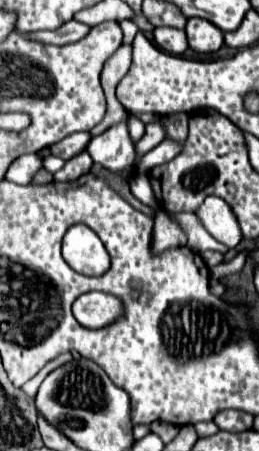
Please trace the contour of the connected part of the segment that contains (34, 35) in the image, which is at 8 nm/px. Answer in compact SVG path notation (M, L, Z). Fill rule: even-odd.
M70 20L66 24L62 24L58 30L50 32L50 30L42 30L42 32L30 32L30 34L24 34L28 40L34 40L34 42L42 42L42 44L56 44L56 46L64 46L64 44L70 44L70 42L76 42L80 38L84 38L88 34L90 26L82 24L82 22L76 22L76 20Z

